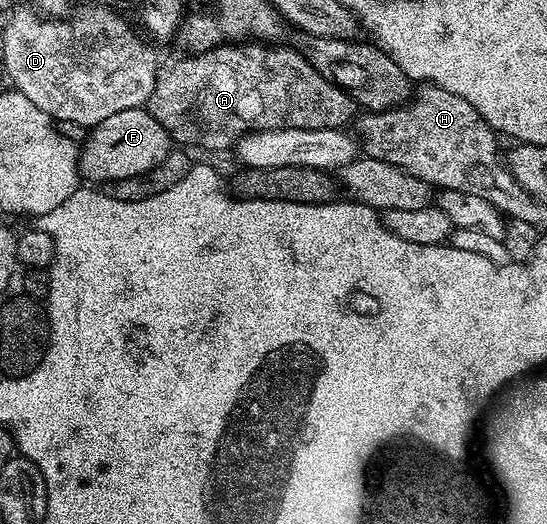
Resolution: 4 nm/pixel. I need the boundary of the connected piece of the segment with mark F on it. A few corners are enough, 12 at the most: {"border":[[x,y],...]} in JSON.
{"border":[[146,107],[120,110],[81,144],[84,181],[124,180],[173,151]]}

